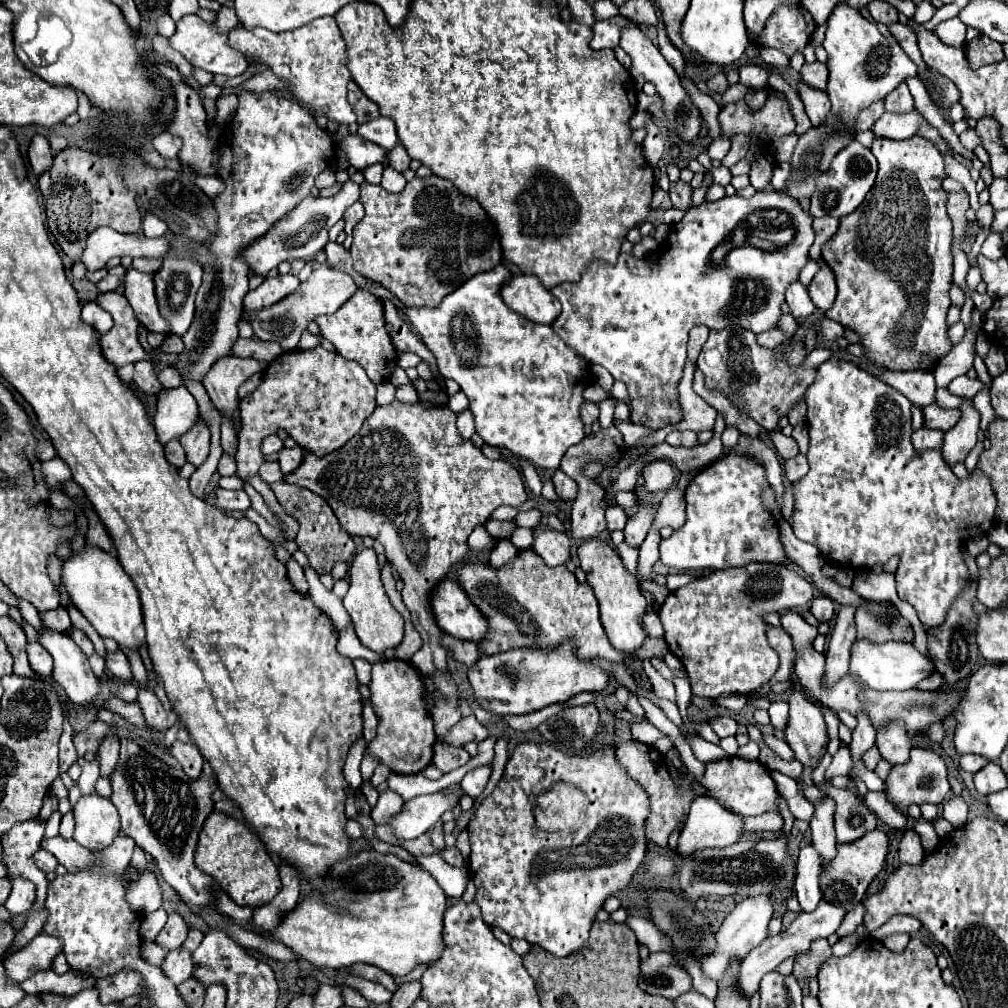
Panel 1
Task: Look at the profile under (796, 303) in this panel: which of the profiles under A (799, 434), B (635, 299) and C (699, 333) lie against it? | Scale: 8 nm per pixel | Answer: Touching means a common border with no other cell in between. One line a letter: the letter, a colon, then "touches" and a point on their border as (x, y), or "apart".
A: apart
B: touches (786, 289)
C: apart

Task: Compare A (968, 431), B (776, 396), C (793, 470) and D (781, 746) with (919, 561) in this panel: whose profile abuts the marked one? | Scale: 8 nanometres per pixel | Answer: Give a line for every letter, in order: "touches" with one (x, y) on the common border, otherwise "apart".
A: touches (943, 459)
B: touches (810, 384)
C: touches (806, 472)
D: apart

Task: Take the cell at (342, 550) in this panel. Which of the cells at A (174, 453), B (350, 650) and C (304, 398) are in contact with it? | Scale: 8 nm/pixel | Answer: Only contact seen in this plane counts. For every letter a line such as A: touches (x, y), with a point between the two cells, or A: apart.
A: apart
B: apart
C: touches (285, 511)

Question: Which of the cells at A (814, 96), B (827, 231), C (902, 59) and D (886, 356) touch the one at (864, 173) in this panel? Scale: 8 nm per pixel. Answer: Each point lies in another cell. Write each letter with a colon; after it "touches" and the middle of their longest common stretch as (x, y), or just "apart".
A: apart
B: touches (827, 215)
C: touches (828, 168)
D: touches (871, 189)

